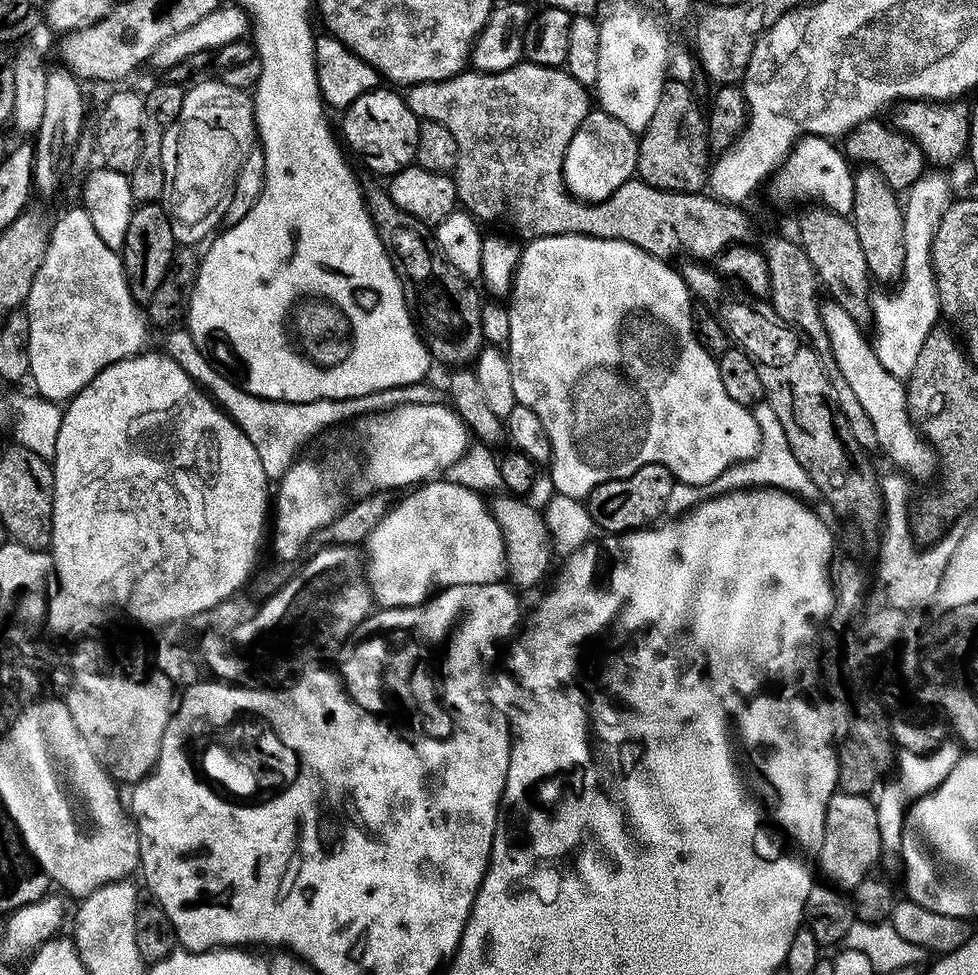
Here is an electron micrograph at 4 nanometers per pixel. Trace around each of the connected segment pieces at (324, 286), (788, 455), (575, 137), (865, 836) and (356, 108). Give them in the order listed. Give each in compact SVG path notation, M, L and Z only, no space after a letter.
M256 4L256 12L260 12L257 24L264 24L264 40L254 40L255 55L261 62L261 76L254 85L251 97L258 144L265 154L264 186L250 212L236 225L225 227L224 233L209 246L208 253L203 253L196 285L192 287L188 298L186 330L198 347L205 354L210 354L221 369L231 373L247 392L263 400L281 400L291 404L305 404L315 400L355 401L356 396L372 396L375 392L388 392L391 388L416 384L427 374L428 367L433 367L434 361L428 355L428 347L420 339L420 333L416 331L404 301L398 274L366 210L361 181L356 181L355 174L348 169L348 164L340 153L341 145L338 140L336 145L336 140L332 137L332 128L328 125L329 113L318 86L316 36L313 29L310 24L300 24L300 12L296 12L296 8L272 8L272 4Z
M767 402L755 405L754 415L760 431L760 451L751 460L743 461L739 467L733 466L723 472L714 482L699 485L704 500L714 496L723 496L726 492L739 489L741 486L771 486L781 492L790 492L805 502L817 499L818 493L814 482L810 482L810 474L802 470L798 458L794 458L794 450L790 450L790 442L786 442L786 430L782 430L782 422L778 422L778 414L770 410Z
M590 110L582 118L582 126L568 138L568 149L564 159L564 181L568 191L578 200L595 202L612 196L618 186L637 175L637 133L631 132L618 118L599 110Z
M837 791L830 798L826 810L824 837L820 843L818 864L820 872L829 885L840 890L851 890L873 871L875 864L882 860L880 835L878 834L878 814L875 803L868 796Z
M381 86L372 92L362 94L349 108L343 109L343 143L360 155L360 160L372 172L381 172L384 178L391 177L415 161L418 146L420 117L416 116L408 105L407 99L400 96L391 87Z

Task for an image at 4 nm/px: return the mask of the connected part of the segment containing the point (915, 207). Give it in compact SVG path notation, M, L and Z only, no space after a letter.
M929 171L907 189L902 204L906 262L904 275L895 285L896 292L880 290L884 292L877 296L875 293L870 300L870 324L876 327L876 337L873 335L870 340L872 349L876 352L878 362L890 374L901 378L907 378L914 370L914 362L918 362L918 353L922 350L922 342L926 342L926 334L937 327L939 320L936 319L942 316L940 296L936 293L936 272L932 268L932 239L940 219L954 199L954 193L947 178L936 172L939 171Z

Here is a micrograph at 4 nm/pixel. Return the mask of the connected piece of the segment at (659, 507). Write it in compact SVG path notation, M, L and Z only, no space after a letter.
M647 464L626 478L602 482L586 498L589 516L596 523L597 529L608 534L631 532L638 528L655 525L666 513L666 502L670 490L674 487L672 471L661 464Z

